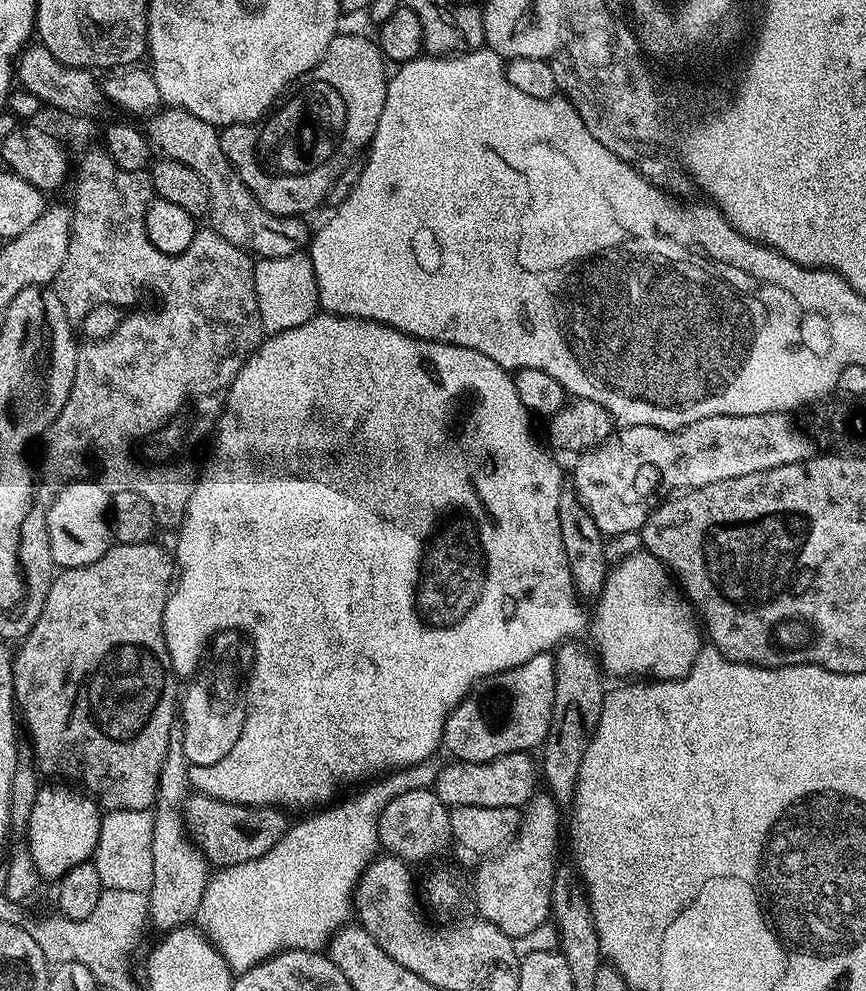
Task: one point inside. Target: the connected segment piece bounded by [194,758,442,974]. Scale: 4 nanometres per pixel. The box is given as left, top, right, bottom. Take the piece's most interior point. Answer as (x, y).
(296, 896)

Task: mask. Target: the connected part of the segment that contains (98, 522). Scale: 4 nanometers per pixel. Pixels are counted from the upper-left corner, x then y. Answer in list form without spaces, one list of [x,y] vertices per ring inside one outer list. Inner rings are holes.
[[[73,480],[63,485],[64,489],[52,500],[52,505],[47,505],[46,530],[50,534],[50,554],[54,554],[57,569],[77,568],[90,566],[90,562],[98,562],[102,554],[110,547],[113,539],[110,527],[110,496],[102,486],[92,480]]]

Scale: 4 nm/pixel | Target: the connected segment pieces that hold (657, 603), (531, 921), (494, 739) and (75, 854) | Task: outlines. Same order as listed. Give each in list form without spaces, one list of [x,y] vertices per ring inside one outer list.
[[[639,551],[633,556],[626,557],[620,568],[613,567],[604,580],[604,591],[595,601],[597,604],[594,651],[601,669],[609,677],[612,675],[624,676],[620,678],[677,680],[690,674],[690,666],[694,666],[694,658],[698,658],[702,647],[702,632],[693,613],[686,607],[686,597],[672,573],[664,567],[663,562],[651,556],[648,551]]]
[[[533,795],[522,809],[520,827],[515,836],[504,845],[503,849],[489,855],[476,868],[476,908],[479,919],[490,922],[502,930],[502,934],[510,937],[528,936],[538,926],[549,921],[552,915],[552,887],[556,881],[558,861],[556,855],[560,852],[560,812],[561,807],[551,795]]]
[[[552,652],[534,654],[522,666],[507,668],[486,676],[479,684],[465,694],[458,706],[446,718],[444,727],[443,751],[449,752],[449,757],[466,762],[486,762],[494,758],[502,758],[502,754],[515,752],[531,753],[532,748],[539,749],[544,743],[550,726],[550,710],[554,706],[554,674],[556,661]]]
[[[44,794],[35,800],[26,829],[26,847],[41,879],[54,882],[74,866],[87,863],[95,853],[98,834],[101,833],[102,815],[99,805],[95,806],[54,806],[54,798]]]

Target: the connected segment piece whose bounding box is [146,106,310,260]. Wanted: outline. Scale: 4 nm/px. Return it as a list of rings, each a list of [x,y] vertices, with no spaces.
[[[171,106],[161,107],[151,113],[147,117],[146,123],[148,123],[148,128],[146,127],[148,142],[153,149],[158,150],[161,157],[177,160],[190,166],[194,170],[194,174],[198,174],[198,178],[202,178],[202,182],[206,182],[206,190],[208,191],[207,219],[210,221],[212,231],[222,234],[222,238],[226,238],[226,242],[234,242],[234,246],[238,246],[243,252],[265,260],[282,258],[295,252],[304,252],[309,247],[310,228],[308,232],[307,226],[303,224],[305,221],[301,217],[279,216],[273,212],[268,212],[254,198],[254,194],[250,194],[250,190],[242,182],[242,178],[237,172],[233,170],[232,163],[228,161],[222,150],[217,125],[202,122],[202,118],[194,118],[194,114]]]

